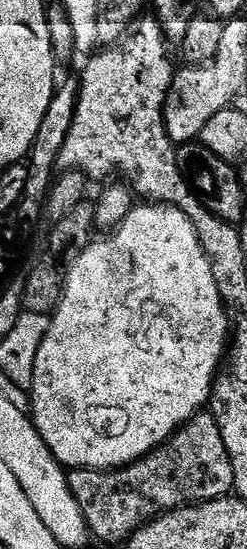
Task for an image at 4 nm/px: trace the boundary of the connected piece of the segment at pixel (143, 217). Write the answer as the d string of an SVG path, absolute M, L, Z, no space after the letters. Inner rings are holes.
M134 204L127 219L123 219L121 225L102 237L105 237L102 241L87 246L70 269L68 266L61 302L49 318L49 330L35 358L31 420L55 455L55 459L70 470L120 469L140 457L146 457L152 449L158 449L168 437L172 437L182 425L187 424L196 413L202 412L208 406L213 382L227 353L228 318L221 302L219 287L215 287L215 275L211 275L211 263L199 243L195 227L176 205Z

